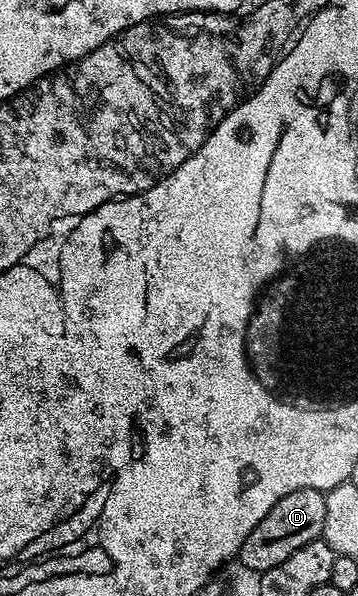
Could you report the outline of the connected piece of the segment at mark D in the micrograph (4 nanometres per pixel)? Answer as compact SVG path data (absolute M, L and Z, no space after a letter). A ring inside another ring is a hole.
M291 490L291 494L283 494L271 510L247 534L239 553L239 564L243 567L250 567L259 573L271 570L271 566L279 566L290 554L295 554L299 546L307 546L307 542L322 539L324 523L326 521L326 493L319 490Z

